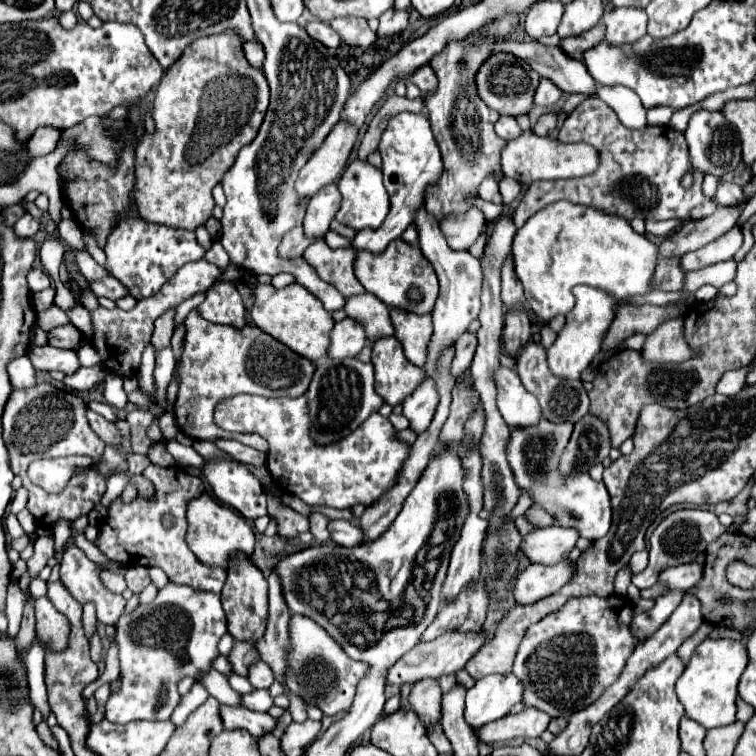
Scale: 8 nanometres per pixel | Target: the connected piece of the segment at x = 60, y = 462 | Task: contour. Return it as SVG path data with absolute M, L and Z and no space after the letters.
M88 456L36 460L28 468L28 476L34 484L42 486L46 492L62 492L68 480L72 478L72 470L76 466L90 466L90 464L92 464L92 458Z

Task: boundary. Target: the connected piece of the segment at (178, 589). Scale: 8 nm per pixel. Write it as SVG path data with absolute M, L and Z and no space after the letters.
M168 582L158 596L148 604L138 604L130 614L122 614L114 626L114 644L118 646L120 660L120 688L112 692L106 702L106 720L114 724L126 724L132 720L168 720L180 702L178 682L186 676L200 680L212 668L212 662L220 656L218 642L226 634L226 616L220 604L220 594L196 590L192 586L180 586Z

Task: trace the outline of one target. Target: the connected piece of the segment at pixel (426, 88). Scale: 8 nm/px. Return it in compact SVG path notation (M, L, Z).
M428 64L420 66L418 70L414 70L414 72L406 78L406 82L416 84L416 86L420 88L420 92L422 92L422 94L428 94L428 92L430 92L430 90L434 90L434 86L436 86L434 72L432 72L432 68L430 68Z

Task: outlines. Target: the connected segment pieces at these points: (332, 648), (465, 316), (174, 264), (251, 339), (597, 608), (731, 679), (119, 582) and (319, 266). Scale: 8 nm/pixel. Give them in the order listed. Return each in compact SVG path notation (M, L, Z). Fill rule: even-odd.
M302 614L290 616L290 654L288 668L284 676L284 686L298 698L302 698L308 706L316 706L324 712L324 716L336 716L350 710L350 702L354 698L354 690L358 678L366 674L364 662L354 662L346 658L346 652L318 626L310 622L310 618L302 618Z
M418 208L416 216L414 216L414 226L418 232L418 246L424 254L424 258L434 266L438 280L440 280L440 296L438 302L432 310L432 322L434 322L434 338L430 342L430 356L426 360L426 378L432 376L432 372L436 370L436 362L440 358L442 346L446 346L446 342L456 342L458 334L466 332L470 322L478 318L480 312L480 288L482 288L482 270L480 270L480 262L470 254L470 252L458 252L452 250L446 240L442 238L442 232L438 228L438 222L426 212L426 208Z
M124 216L106 238L106 272L118 278L136 300L156 294L180 266L204 258L204 248L196 242L192 230L176 230L146 222L138 216Z
M190 310L184 324L186 342L180 368L180 390L178 400L174 404L178 428L196 440L234 439L260 452L267 452L268 443L263 437L232 434L216 426L214 406L210 406L210 402L220 402L226 396L236 394L258 394L266 398L298 398L310 386L310 378L314 376L314 364L298 356L272 336L254 328L252 322L248 322L242 330L236 330L232 326L212 324L204 320L200 314L196 314L196 310ZM256 386L258 392L254 392Z
M610 596L610 598L572 598L556 612L550 612L540 622L528 626L512 672L524 686L522 704L528 708L536 708L546 712L548 716L564 716L568 718L574 710L582 710L594 702L606 686L610 686L622 672L626 658L632 654L636 640L630 634L630 622L634 618L634 610L626 598Z
M706 638L696 646L694 654L688 660L684 674L676 682L676 694L686 710L686 716L702 724L706 730L728 726L736 720L736 686L748 664L746 646L740 640L730 638Z
M104 570L104 572L102 572L102 582L106 584L108 590L112 590L112 592L116 592L116 594L122 594L122 592L126 590L126 580L124 580L122 574L114 574L114 572Z
M318 240L312 246L308 246L304 258L316 268L318 276L328 284L332 284L344 298L366 292L364 286L354 276L354 260L356 260L354 248L332 250L326 246L324 240Z

